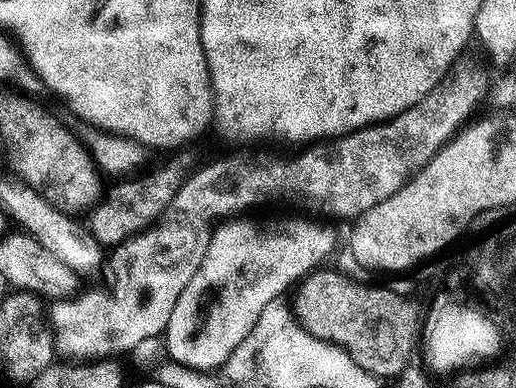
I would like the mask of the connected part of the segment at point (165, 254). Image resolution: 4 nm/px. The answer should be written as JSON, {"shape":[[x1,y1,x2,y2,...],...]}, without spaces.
{"shape":[[464,52,454,61,440,84,428,92,423,102,400,112,389,122,377,122,375,126,365,126,362,130,354,130,340,138,315,141,299,149,302,151,295,158,278,158,275,162,214,162,195,174,193,171,182,183,168,208,164,208,162,215,148,229,133,234,130,241,117,247,116,254,120,261,134,262,134,278,124,279,115,288,114,294,90,290,87,294,82,292,73,298,60,298,49,303,48,326,54,335,55,351,66,360,97,360,122,354,125,350,126,353,133,351,140,340,165,335,172,308,176,308,176,300,180,300,180,292,184,292,188,280,196,276,196,268,200,268,204,252,208,252,208,244,216,227,223,220,253,211,250,209,261,202,270,202,273,198,290,198,295,194,295,204,307,206,311,215,326,220,356,220,376,204,388,200,388,196,395,194,422,167,427,166,439,150,471,121,470,113,481,104,485,94,487,97,486,70,481,60,470,53]]}

